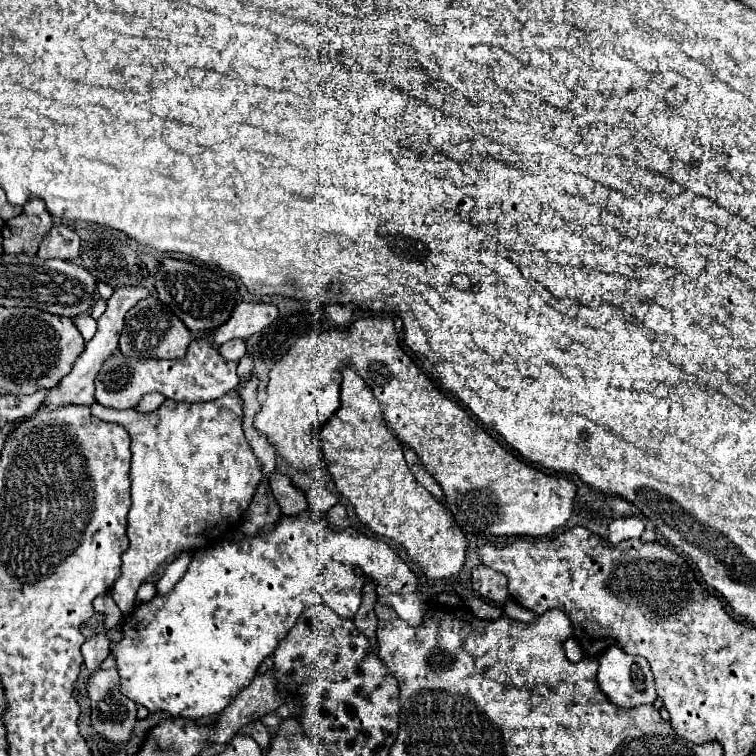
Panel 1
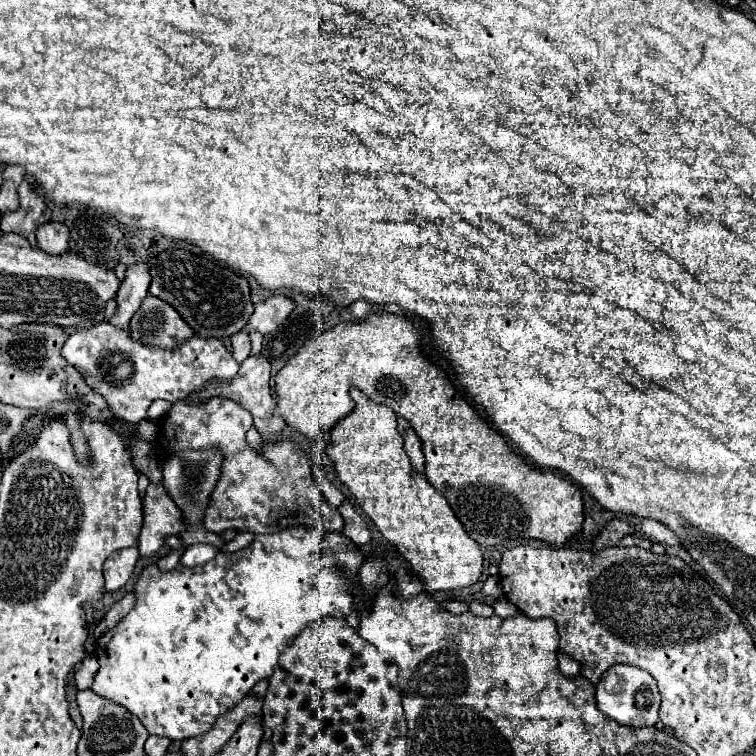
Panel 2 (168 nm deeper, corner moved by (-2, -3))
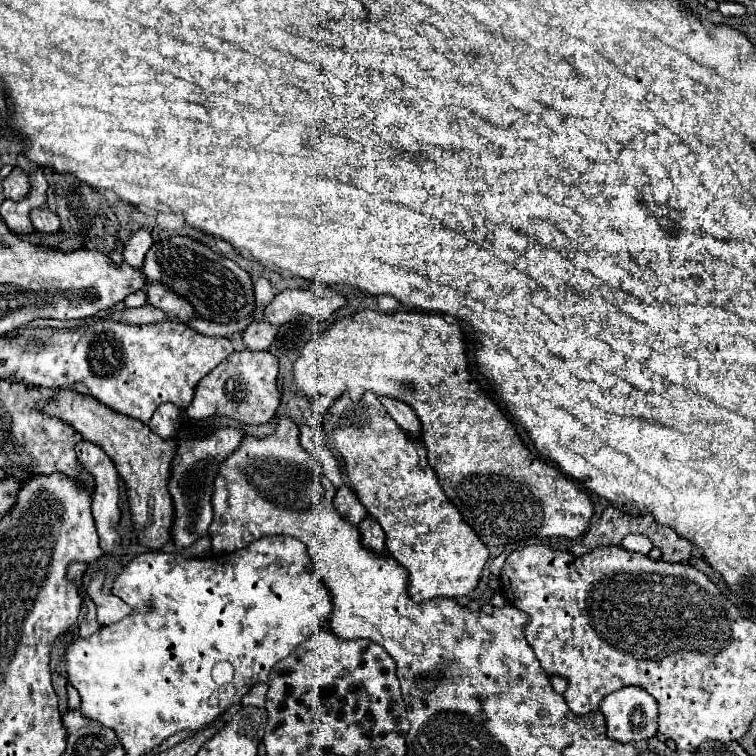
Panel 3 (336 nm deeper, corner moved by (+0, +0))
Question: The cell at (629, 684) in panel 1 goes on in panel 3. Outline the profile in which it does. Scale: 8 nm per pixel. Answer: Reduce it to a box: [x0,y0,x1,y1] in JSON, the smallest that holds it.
[600,685,658,741]

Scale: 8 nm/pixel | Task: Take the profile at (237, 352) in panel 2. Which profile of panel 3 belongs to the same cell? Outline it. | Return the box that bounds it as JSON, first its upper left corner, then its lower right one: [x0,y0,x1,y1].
[242,321,276,351]

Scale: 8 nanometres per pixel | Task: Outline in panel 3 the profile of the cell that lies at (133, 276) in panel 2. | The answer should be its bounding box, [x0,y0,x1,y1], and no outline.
[124,229,152,269]

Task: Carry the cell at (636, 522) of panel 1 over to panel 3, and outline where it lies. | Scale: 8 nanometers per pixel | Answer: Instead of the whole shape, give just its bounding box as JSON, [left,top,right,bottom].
[622,535,652,553]

